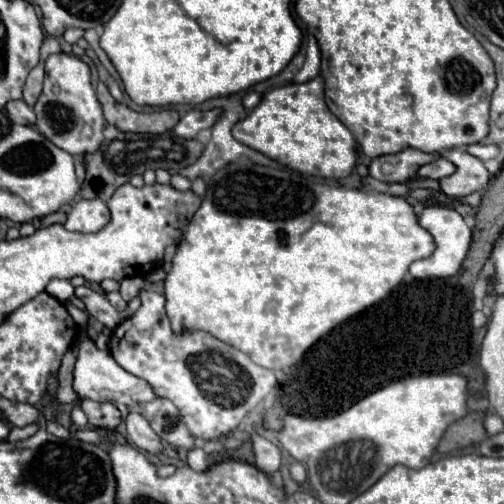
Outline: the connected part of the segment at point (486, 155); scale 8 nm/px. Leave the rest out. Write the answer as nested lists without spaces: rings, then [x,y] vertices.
[[[470,144],[468,148],[466,148],[466,152],[470,152],[472,156],[476,156],[476,158],[480,158],[482,162],[486,162],[486,160],[490,160],[490,158],[496,158],[498,154],[500,154],[500,148],[498,146],[484,146],[484,144]]]

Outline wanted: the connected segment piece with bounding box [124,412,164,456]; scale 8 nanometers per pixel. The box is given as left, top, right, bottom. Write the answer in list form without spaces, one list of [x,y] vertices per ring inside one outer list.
[[[130,412],[124,418],[124,424],[126,424],[126,432],[128,432],[128,442],[130,444],[134,444],[136,448],[140,448],[144,452],[156,454],[156,456],[160,456],[164,452],[162,440],[156,436],[156,432],[152,432],[150,424],[144,420],[142,414]]]

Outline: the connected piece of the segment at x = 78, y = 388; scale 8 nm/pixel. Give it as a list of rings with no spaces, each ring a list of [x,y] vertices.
[[[84,338],[80,350],[78,350],[78,358],[74,364],[74,392],[78,396],[78,400],[72,406],[72,422],[76,426],[86,426],[86,414],[80,408],[80,400],[94,400],[94,402],[114,402],[120,406],[134,406],[134,404],[144,404],[148,400],[154,400],[156,394],[152,392],[152,388],[148,388],[148,384],[144,384],[144,380],[140,380],[138,376],[132,376],[130,372],[126,372],[124,368],[120,368],[116,364],[116,360],[112,358],[110,352],[106,350],[98,350],[96,344],[90,338]]]

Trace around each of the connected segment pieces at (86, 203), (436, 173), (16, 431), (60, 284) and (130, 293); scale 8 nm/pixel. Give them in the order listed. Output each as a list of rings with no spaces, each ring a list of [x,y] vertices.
[[[80,200],[72,206],[68,220],[64,224],[66,230],[74,232],[98,232],[110,222],[110,210],[102,200]]]
[[[438,158],[436,162],[426,164],[424,168],[420,168],[420,176],[422,176],[422,178],[438,180],[438,178],[450,176],[454,170],[456,170],[456,168],[454,168],[454,164],[450,164],[450,162],[448,162],[448,160],[444,160],[444,158]]]
[[[28,424],[28,426],[24,426],[24,428],[12,428],[10,430],[10,436],[8,436],[8,440],[10,442],[18,442],[18,440],[26,440],[26,438],[30,438],[32,434],[36,434],[38,432],[38,424]]]
[[[54,278],[48,286],[46,286],[46,292],[54,298],[58,298],[60,302],[66,302],[70,296],[74,296],[74,286],[70,284],[70,280],[64,280],[64,278]]]
[[[134,276],[134,278],[124,278],[120,282],[120,294],[126,302],[130,302],[134,296],[138,296],[138,292],[144,288],[144,278],[142,276]]]

